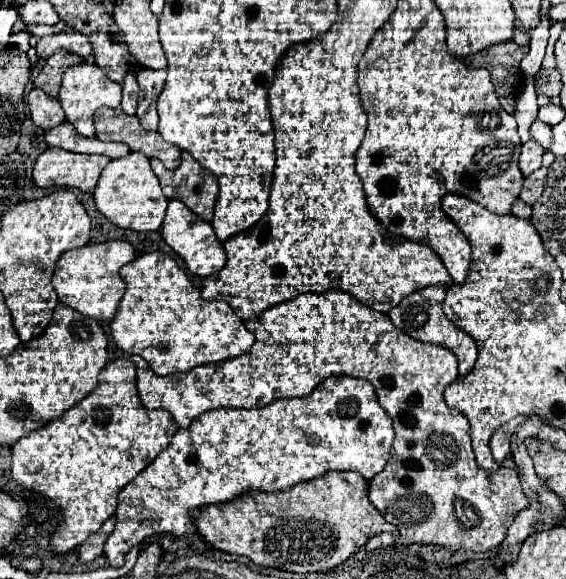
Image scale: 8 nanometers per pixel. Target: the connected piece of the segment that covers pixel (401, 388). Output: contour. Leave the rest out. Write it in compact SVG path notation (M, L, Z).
M329 290L325 294L301 294L289 302L271 306L257 320L245 322L255 334L255 344L249 352L229 358L217 364L197 366L183 374L157 376L147 362L139 356L131 356L139 376L139 398L145 408L167 408L179 428L187 428L199 414L211 408L263 408L277 398L307 396L317 384L333 376L353 376L369 380L377 390L379 404L393 420L395 442L391 446L391 458L381 474L369 482L369 500L383 514L387 522L397 526L397 536L405 542L439 544L449 550L473 550L487 552L499 548L505 540L507 528L513 518L529 506L529 498L521 490L519 474L513 468L501 472L487 472L477 468L475 454L471 450L469 422L457 408L449 408L443 400L443 390L457 378L457 358L449 348L423 344L413 340L403 330L395 328L387 314L369 310L357 302L351 294L341 290Z

